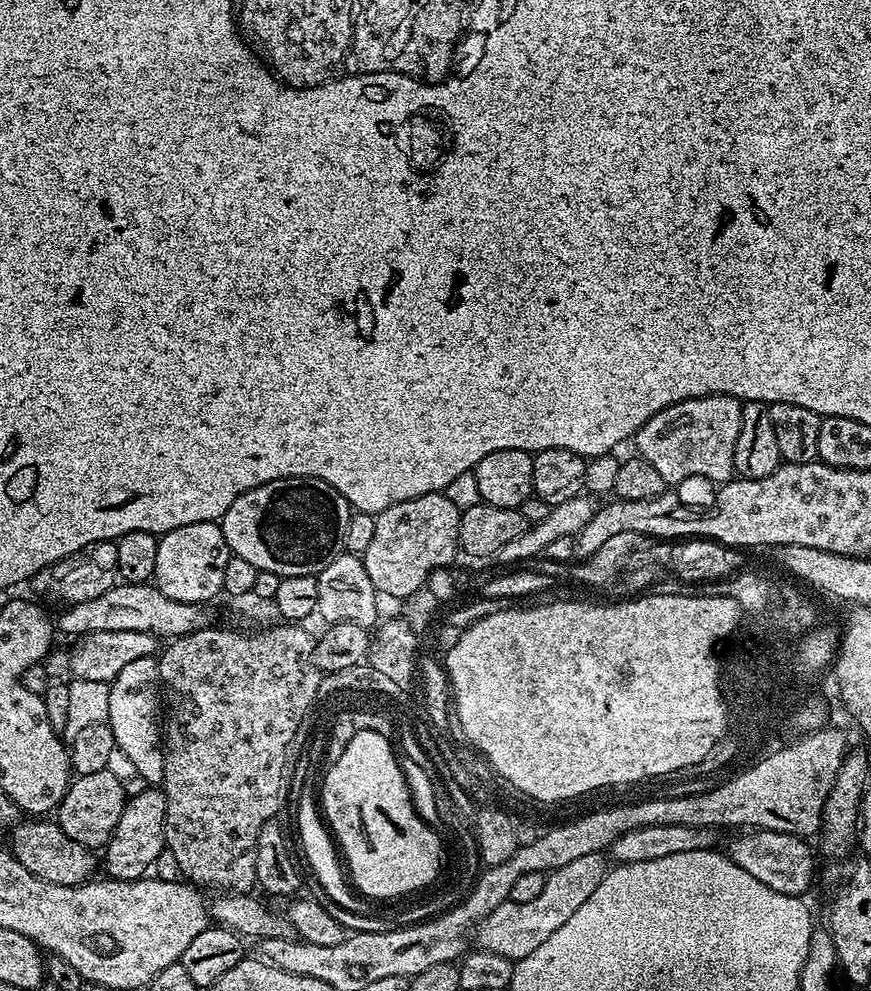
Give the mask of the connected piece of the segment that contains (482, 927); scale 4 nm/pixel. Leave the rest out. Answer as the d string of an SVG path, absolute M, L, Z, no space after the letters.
M604 852L583 855L566 866L559 866L545 875L542 894L538 894L534 902L507 899L481 920L474 932L475 943L513 962L526 958L526 954L534 954L534 950L538 950L538 946L542 946L542 942L546 942L546 938L550 938L550 934L554 934L558 926L564 925L578 911L578 906L582 906L582 902L586 902L586 898L598 890L600 880L609 868Z

